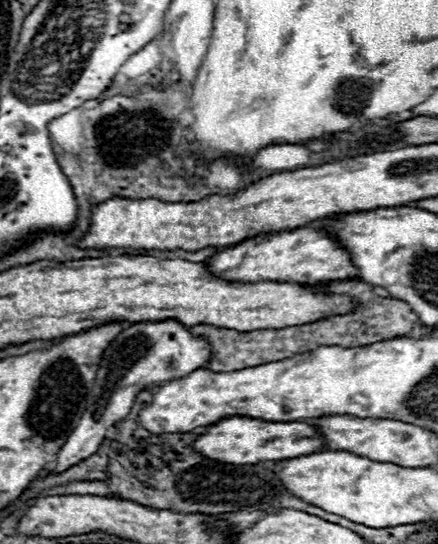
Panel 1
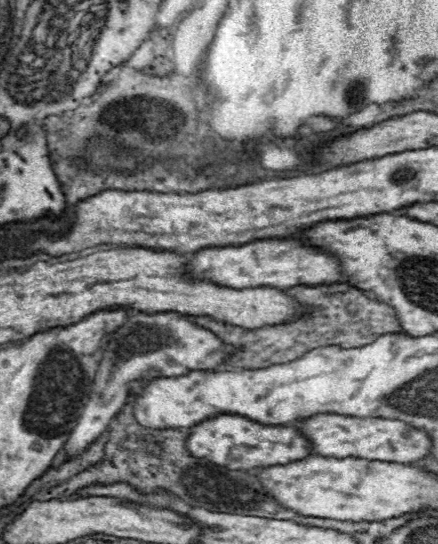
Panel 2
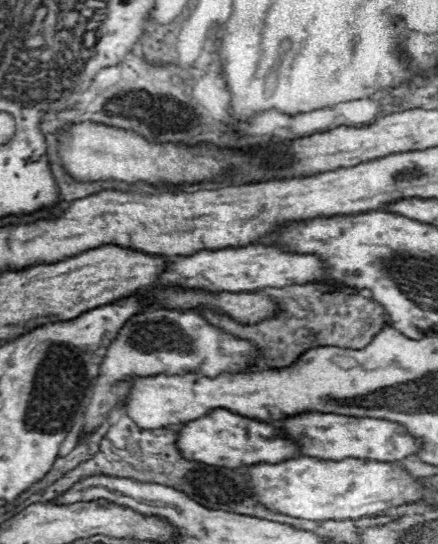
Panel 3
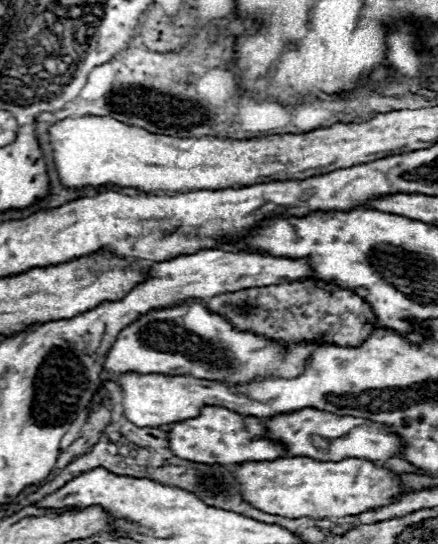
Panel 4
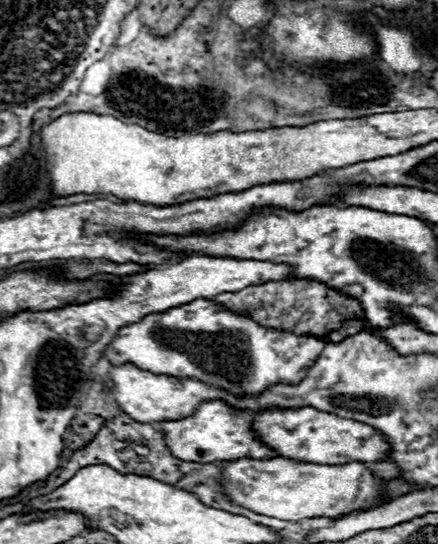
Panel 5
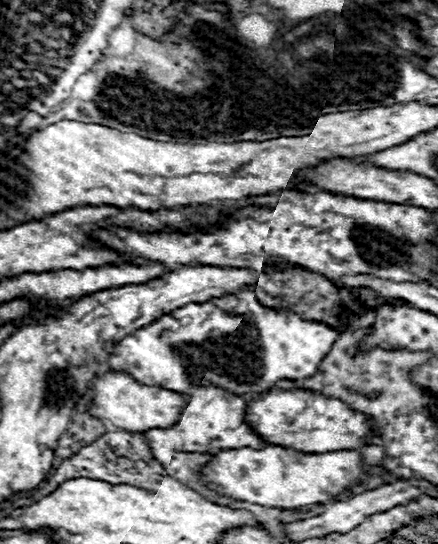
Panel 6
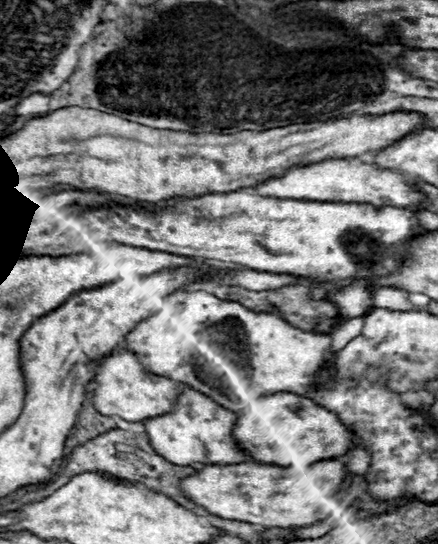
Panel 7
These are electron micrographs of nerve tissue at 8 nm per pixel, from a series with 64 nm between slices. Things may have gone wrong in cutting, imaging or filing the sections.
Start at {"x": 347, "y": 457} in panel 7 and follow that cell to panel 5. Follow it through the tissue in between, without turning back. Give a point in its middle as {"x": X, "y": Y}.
{"x": 385, "y": 471}

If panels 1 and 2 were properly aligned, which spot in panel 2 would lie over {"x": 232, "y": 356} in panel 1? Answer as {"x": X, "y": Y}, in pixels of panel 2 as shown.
{"x": 233, "y": 355}

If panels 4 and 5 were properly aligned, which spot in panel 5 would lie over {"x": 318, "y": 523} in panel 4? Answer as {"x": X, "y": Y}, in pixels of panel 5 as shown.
{"x": 320, "y": 526}

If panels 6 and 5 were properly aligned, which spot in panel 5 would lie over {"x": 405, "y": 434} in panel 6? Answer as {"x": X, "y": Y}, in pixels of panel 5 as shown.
{"x": 404, "y": 448}

